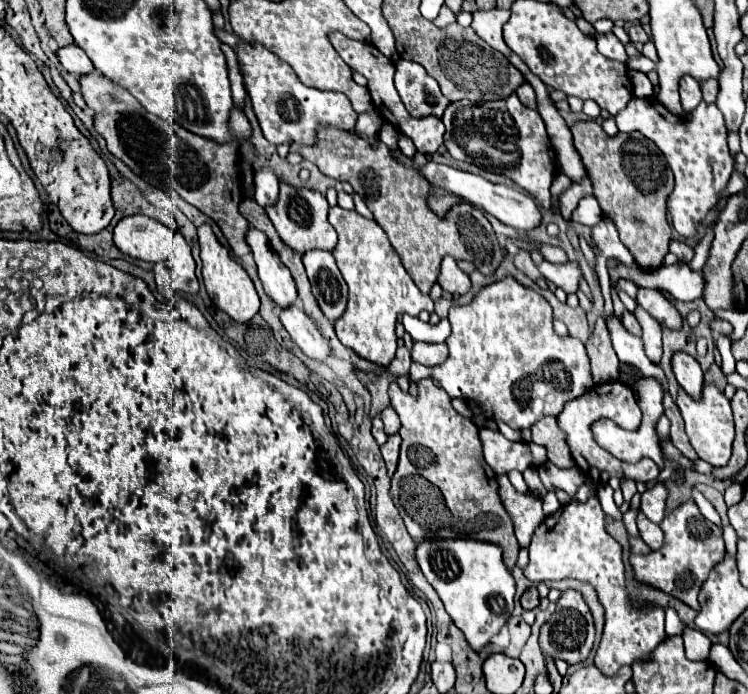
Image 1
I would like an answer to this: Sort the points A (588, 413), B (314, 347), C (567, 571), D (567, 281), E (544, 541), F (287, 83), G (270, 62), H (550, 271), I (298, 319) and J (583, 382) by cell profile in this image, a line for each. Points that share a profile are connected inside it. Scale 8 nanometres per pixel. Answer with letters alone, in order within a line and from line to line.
A
B I
C E
D H
F G
J

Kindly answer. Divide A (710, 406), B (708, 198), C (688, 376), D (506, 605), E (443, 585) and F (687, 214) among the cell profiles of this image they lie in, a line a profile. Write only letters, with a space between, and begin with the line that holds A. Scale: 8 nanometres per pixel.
A
B F
C
D E

